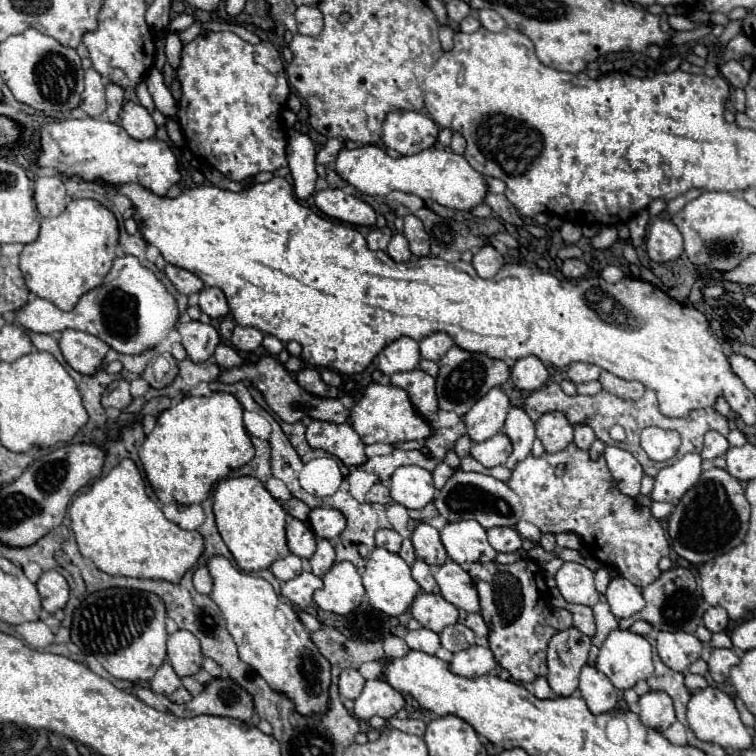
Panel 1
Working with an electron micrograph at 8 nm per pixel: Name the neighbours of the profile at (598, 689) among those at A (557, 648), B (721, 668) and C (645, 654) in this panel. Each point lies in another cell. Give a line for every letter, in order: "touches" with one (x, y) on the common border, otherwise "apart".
A: touches (578, 677)
B: apart
C: touches (607, 678)

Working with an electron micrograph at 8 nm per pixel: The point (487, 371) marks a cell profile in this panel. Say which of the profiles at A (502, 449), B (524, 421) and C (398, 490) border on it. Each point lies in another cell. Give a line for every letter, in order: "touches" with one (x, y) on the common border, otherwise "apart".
A: apart
B: apart
C: apart

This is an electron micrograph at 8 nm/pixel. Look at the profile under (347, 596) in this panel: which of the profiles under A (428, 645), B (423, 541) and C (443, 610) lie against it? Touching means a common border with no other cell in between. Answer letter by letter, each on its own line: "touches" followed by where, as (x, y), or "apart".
A: apart
B: apart
C: apart

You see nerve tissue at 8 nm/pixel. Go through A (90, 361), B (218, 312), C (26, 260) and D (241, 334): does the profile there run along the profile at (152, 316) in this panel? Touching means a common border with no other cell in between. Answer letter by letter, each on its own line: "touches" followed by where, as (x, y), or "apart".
A: touches (89, 334)
B: apart
C: touches (80, 296)
D: apart

